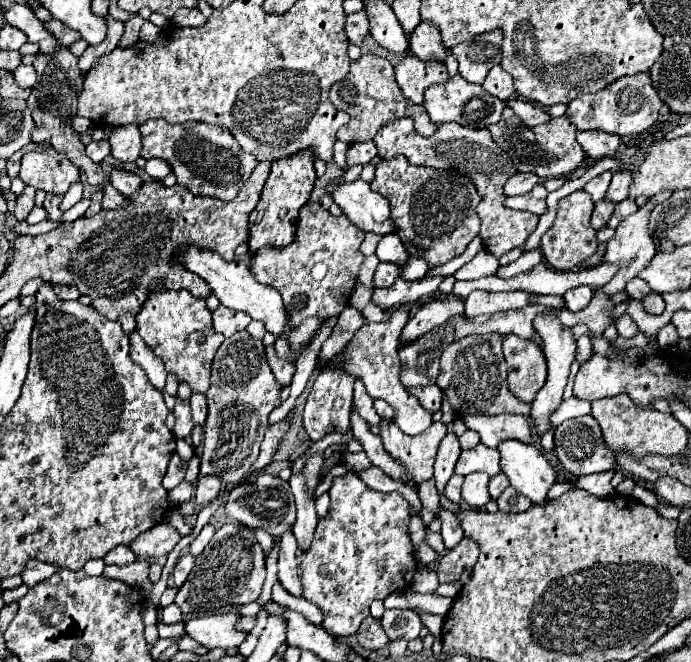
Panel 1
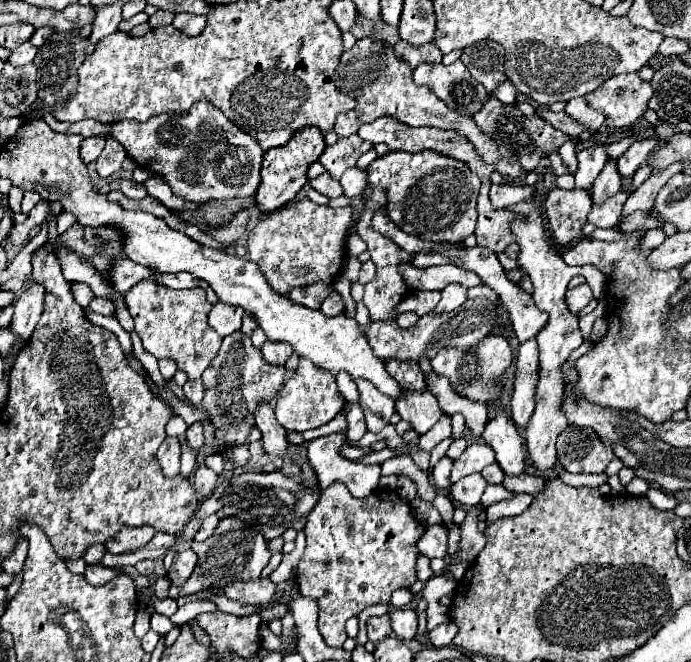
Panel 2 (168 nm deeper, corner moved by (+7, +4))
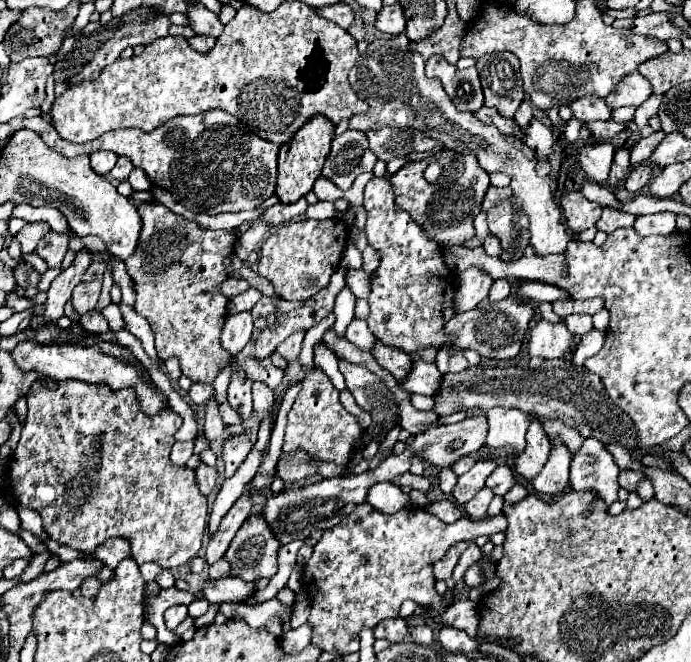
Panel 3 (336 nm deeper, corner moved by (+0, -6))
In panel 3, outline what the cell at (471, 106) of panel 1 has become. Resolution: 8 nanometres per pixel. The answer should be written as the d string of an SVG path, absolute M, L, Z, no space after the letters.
M435 54L427 60L425 74L427 78L439 78L443 82L445 92L459 110L477 112L483 106L483 90L475 68L459 70L455 64L449 64L443 56Z

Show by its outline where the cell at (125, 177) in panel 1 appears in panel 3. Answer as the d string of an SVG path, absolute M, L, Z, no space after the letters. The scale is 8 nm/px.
M145 202L139 206L139 216L143 220L139 246L135 254L127 258L125 266L135 282L135 310L145 316L155 334L155 348L161 360L177 356L181 362L181 370L193 382L213 384L215 376L225 364L231 364L231 356L221 346L221 328L227 316L229 298L219 292L219 286L229 278L225 260L231 256L233 246L237 242L237 228L227 230L207 230L201 224L187 220L183 216L175 216L169 208L155 202Z

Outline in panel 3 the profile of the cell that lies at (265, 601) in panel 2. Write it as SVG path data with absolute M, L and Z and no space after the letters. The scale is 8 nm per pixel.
M229 576L221 580L207 580L201 584L201 590L207 594L209 602L243 602L255 594L255 584Z

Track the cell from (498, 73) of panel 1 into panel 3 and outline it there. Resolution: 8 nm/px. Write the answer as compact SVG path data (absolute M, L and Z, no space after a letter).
M525 100L525 102L519 106L517 114L515 114L515 122L517 122L519 126L527 128L527 126L529 126L529 122L531 122L531 118L533 118L533 106L531 106L531 102L529 102L529 100Z

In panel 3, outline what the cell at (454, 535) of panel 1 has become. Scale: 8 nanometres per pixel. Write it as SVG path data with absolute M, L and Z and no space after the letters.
M473 564L473 566L465 572L465 584L467 584L469 588L481 588L481 584L483 584L483 570L481 570L481 566Z

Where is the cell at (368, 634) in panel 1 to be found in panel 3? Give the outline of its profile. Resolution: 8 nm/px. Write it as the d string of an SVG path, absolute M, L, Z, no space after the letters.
M397 616L397 618L389 618L387 622L379 622L379 626L375 626L375 638L387 638L389 642L401 642L407 636L407 622Z

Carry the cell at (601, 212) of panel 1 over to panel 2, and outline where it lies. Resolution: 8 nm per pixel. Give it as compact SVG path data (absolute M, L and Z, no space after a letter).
M608 160L604 170L598 174L594 186L592 186L592 202L594 204L604 204L610 196L620 192L622 188L622 178L616 170L616 160Z

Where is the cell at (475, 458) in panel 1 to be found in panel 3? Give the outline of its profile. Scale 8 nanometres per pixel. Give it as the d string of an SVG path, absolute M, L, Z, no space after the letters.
M485 458L485 460L479 460L469 472L459 476L459 480L457 480L457 484L455 484L453 492L451 492L455 502L465 506L485 486L485 480L495 470L495 466L497 466L495 460Z

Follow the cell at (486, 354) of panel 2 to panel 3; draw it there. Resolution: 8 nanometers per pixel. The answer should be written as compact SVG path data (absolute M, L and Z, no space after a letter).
M447 346L447 348L441 348L437 352L437 368L445 374L445 372L461 372L469 366L475 366L481 362L481 356L475 354L475 350L459 350L459 348L453 348L453 346Z

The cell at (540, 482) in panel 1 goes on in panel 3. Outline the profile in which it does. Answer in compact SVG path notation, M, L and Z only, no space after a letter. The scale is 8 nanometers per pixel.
M491 408L487 410L489 420L489 434L487 434L487 446L515 446L515 454L519 454L525 448L525 434L527 426L531 424L531 418L515 408Z

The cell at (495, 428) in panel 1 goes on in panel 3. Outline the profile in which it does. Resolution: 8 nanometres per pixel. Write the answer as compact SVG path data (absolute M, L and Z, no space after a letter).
M413 354L411 360L413 360L411 374L407 374L407 378L403 378L403 382L399 382L399 386L405 392L437 396L441 390L441 372L437 370L435 362L425 362L417 354Z

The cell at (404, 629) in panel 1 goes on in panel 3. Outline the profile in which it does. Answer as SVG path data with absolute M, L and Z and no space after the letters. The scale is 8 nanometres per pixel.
M429 624L425 626L417 626L411 630L411 638L417 642L417 644L431 644L433 642L433 628Z

